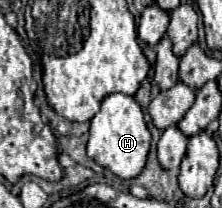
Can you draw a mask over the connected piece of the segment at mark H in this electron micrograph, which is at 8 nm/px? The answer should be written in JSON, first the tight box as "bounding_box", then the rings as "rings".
{"bounding_box":[88,93,150,179],"rings":[[[124,93],[108,95],[102,101],[100,111],[90,121],[90,139],[88,139],[88,157],[98,165],[110,169],[120,179],[136,177],[144,165],[150,151],[150,131],[144,121],[144,113],[134,97]]]}

